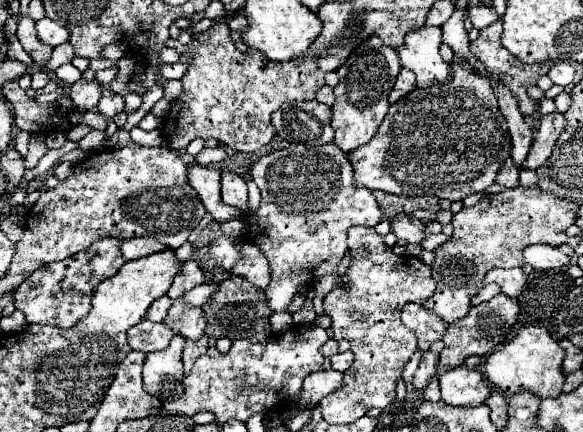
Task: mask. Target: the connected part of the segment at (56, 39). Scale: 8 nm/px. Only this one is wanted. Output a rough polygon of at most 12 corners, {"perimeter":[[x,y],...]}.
{"perimeter":[[50,18],[36,22],[38,40],[48,46],[68,42],[70,32]]}

